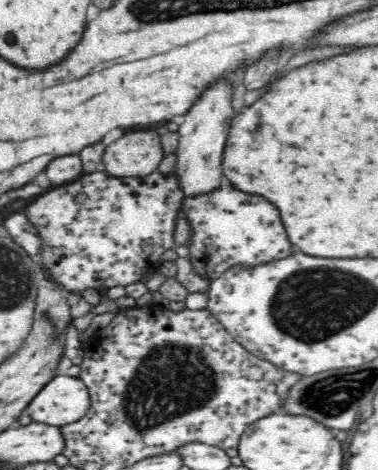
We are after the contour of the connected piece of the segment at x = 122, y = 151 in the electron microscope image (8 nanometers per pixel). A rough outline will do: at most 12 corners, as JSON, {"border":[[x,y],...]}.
{"border":[[135,131],[105,149],[110,177],[145,179],[164,159],[157,131]]}

